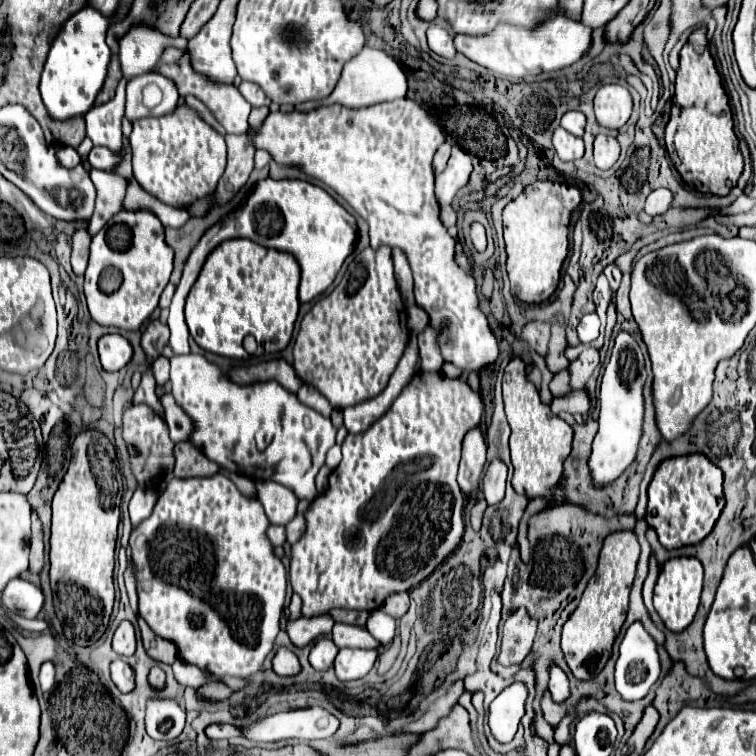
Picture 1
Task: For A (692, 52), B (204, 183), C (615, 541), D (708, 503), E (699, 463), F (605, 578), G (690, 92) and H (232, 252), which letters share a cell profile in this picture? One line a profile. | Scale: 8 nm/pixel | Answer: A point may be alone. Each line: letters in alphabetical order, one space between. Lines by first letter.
A G
B
C F
D E
H

